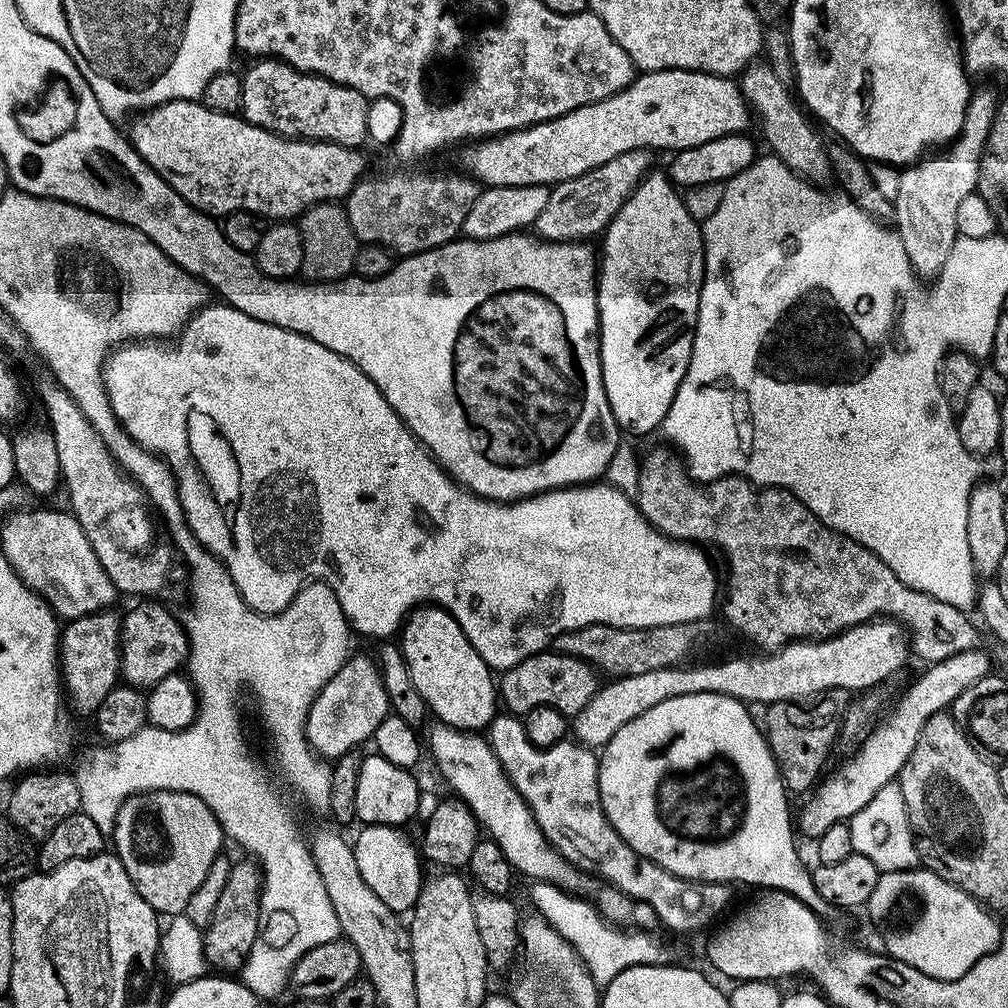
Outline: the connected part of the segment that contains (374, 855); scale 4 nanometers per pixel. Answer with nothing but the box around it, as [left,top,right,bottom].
[354,824,422,914]

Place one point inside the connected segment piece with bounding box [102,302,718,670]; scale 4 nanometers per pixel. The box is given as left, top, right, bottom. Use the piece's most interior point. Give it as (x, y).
(314, 474)

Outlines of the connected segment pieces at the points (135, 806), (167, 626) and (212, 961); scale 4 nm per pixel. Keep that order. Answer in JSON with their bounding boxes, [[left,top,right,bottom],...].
[[110,788,226,918],[120,598,188,690],[203,859,262,974]]

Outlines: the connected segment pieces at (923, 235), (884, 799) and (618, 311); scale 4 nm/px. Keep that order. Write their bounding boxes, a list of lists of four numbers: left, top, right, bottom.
[[894,92,998,277],[850,783,917,872],[596,171,704,436]]

